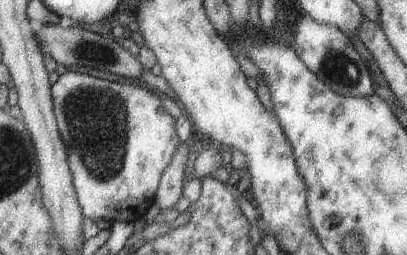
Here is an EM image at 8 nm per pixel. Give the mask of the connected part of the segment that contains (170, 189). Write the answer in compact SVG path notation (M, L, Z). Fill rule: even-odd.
M181 143L172 154L171 162L160 176L156 194L154 196L155 205L159 211L173 208L179 198L181 198L181 188L183 188L183 169L187 160L188 147Z

